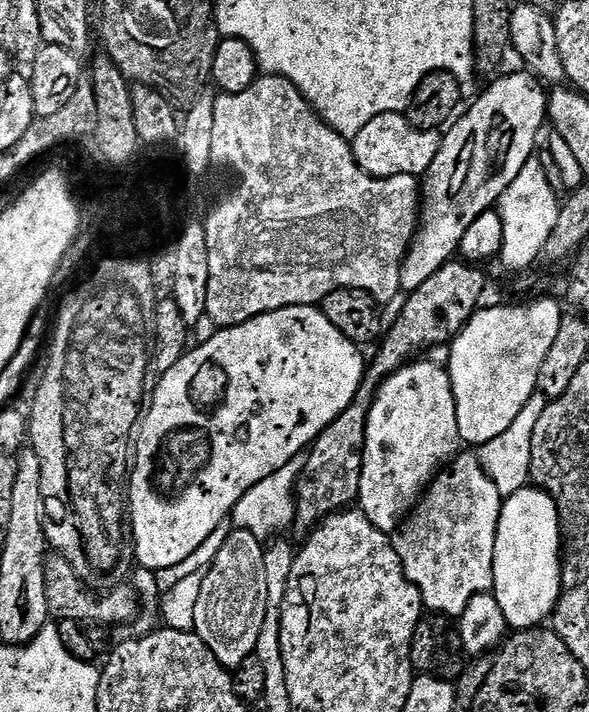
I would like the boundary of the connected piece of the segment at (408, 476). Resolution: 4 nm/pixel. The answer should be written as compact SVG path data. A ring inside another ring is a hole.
M416 363L405 364L377 388L364 431L358 508L374 527L389 534L400 527L402 517L411 513L426 485L462 444L447 367Z

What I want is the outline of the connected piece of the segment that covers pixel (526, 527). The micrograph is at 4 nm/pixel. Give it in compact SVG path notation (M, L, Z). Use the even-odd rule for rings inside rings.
M525 486L503 497L494 542L492 592L509 629L543 625L555 612L560 600L561 563L560 515L552 495L542 488Z

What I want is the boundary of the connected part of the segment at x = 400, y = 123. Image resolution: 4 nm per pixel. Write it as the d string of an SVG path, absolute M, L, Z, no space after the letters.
M399 112L378 114L368 120L366 126L351 141L352 153L363 172L371 176L415 176L423 177L440 149L442 139L439 131L423 132L410 126L407 115Z

